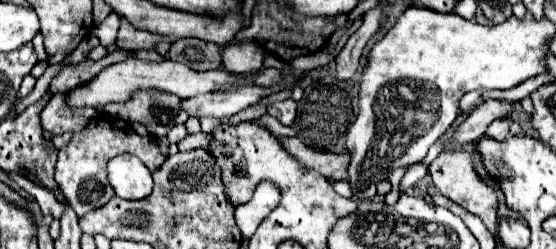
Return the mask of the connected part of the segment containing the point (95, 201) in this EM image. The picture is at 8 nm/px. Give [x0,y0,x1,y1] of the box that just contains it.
[54,116,166,216]

